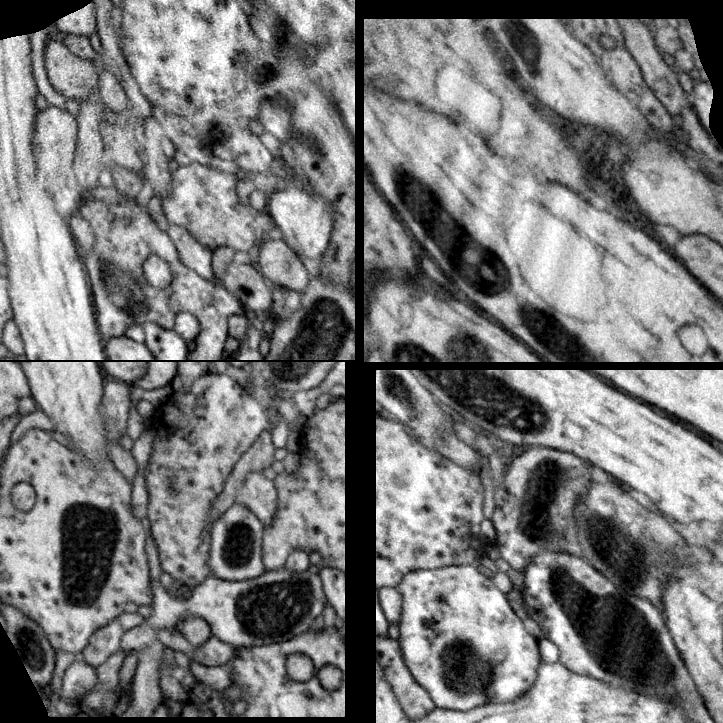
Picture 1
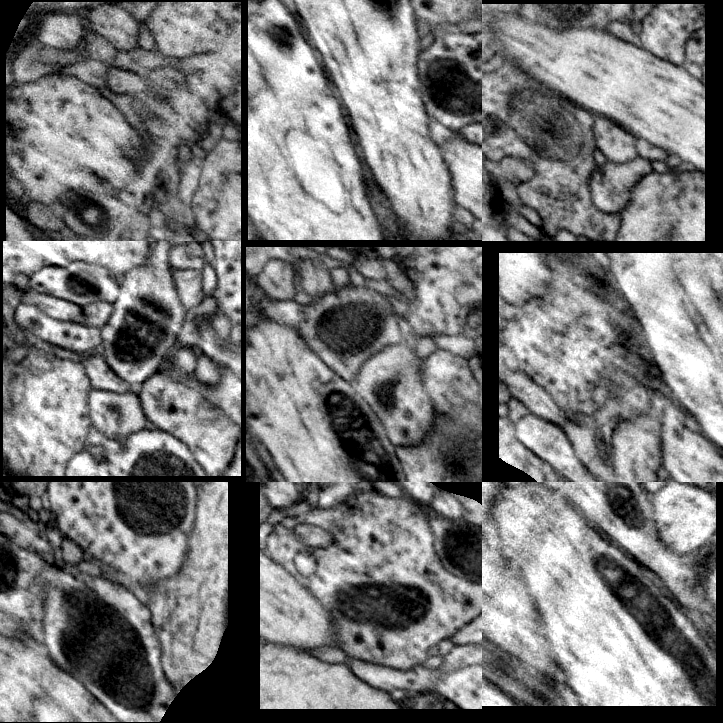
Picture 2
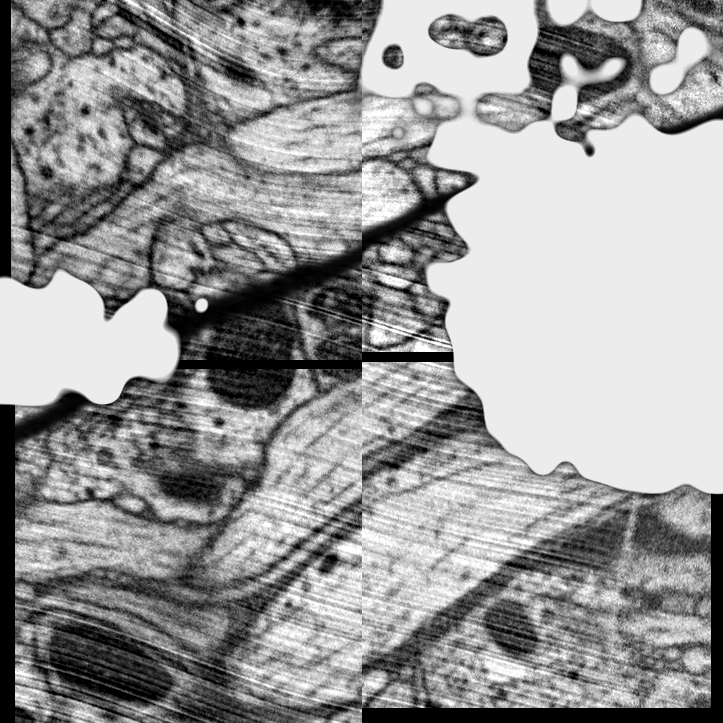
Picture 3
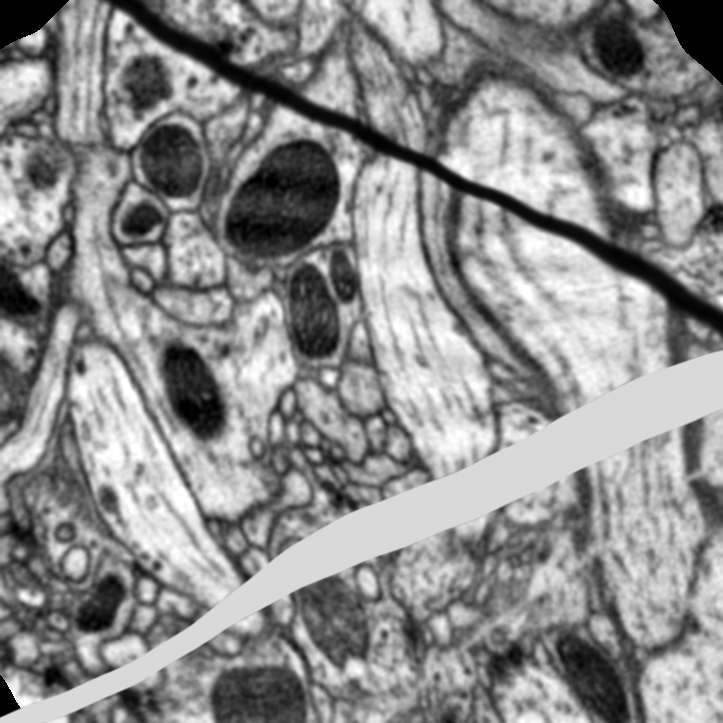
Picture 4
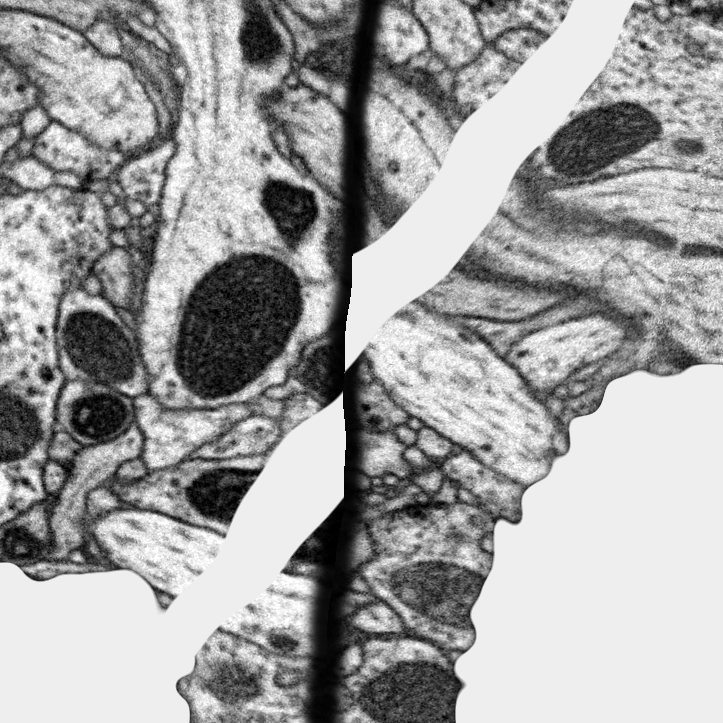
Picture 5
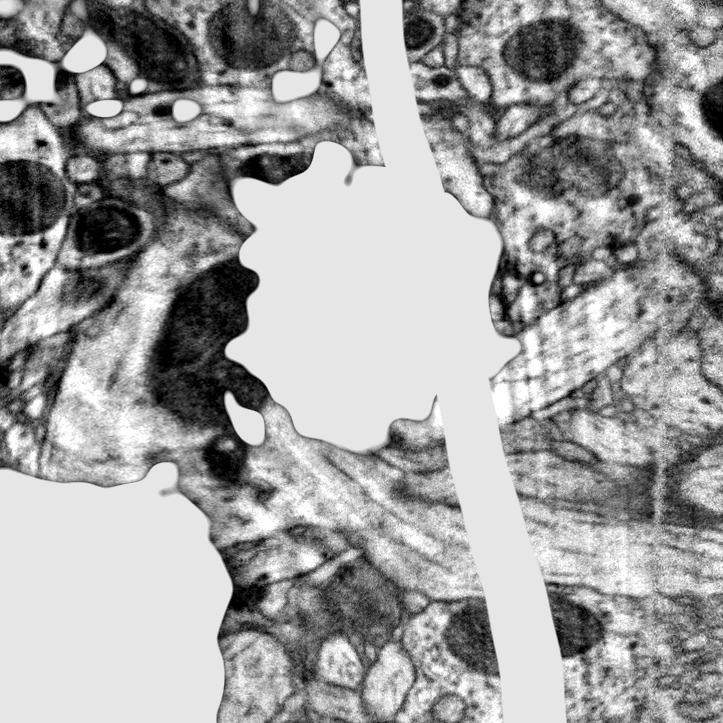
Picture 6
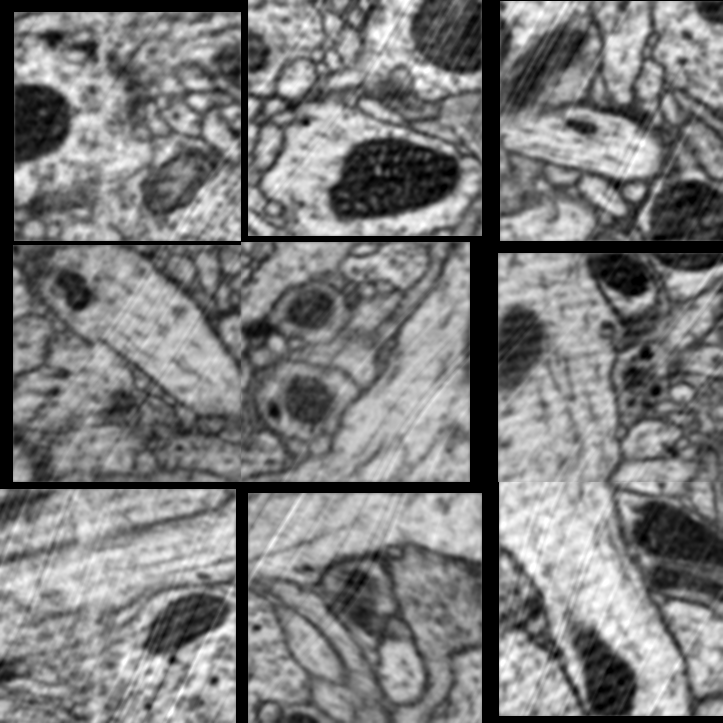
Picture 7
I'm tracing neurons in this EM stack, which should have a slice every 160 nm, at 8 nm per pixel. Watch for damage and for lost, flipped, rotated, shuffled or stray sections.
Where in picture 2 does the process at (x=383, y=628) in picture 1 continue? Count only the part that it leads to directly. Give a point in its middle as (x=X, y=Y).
(x=99, y=374)

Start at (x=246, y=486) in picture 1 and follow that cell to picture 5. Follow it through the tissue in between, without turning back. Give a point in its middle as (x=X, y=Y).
(x=93, y=465)

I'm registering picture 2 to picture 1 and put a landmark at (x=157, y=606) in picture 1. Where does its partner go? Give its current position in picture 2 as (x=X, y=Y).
(x=414, y=681)

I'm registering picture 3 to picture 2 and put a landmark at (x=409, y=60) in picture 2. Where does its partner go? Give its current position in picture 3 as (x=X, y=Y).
(x=252, y=478)

